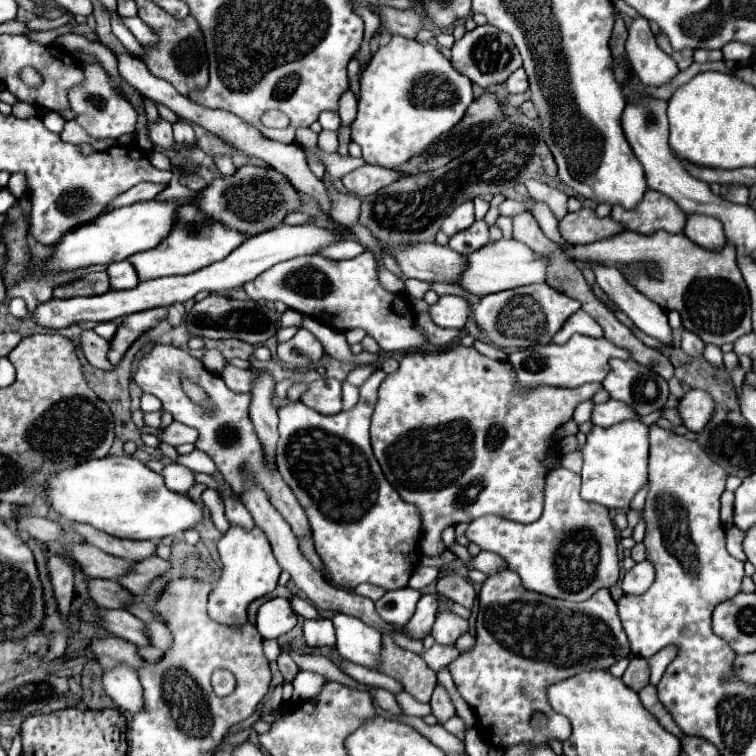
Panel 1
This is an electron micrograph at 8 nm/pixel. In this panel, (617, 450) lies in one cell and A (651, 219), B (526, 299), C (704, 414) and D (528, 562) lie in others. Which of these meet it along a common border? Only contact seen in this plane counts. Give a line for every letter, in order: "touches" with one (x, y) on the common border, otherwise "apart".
A: apart
B: apart
C: apart
D: touches (588, 500)

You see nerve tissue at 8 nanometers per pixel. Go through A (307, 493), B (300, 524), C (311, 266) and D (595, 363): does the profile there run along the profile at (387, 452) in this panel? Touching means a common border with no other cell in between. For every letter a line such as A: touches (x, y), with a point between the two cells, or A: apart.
A: touches (385, 475)
B: apart
C: touches (409, 351)
D: touches (562, 387)

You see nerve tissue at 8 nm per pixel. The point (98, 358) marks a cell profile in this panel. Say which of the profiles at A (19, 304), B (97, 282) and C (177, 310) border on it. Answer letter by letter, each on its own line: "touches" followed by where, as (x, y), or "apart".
A: apart
B: apart
C: apart

